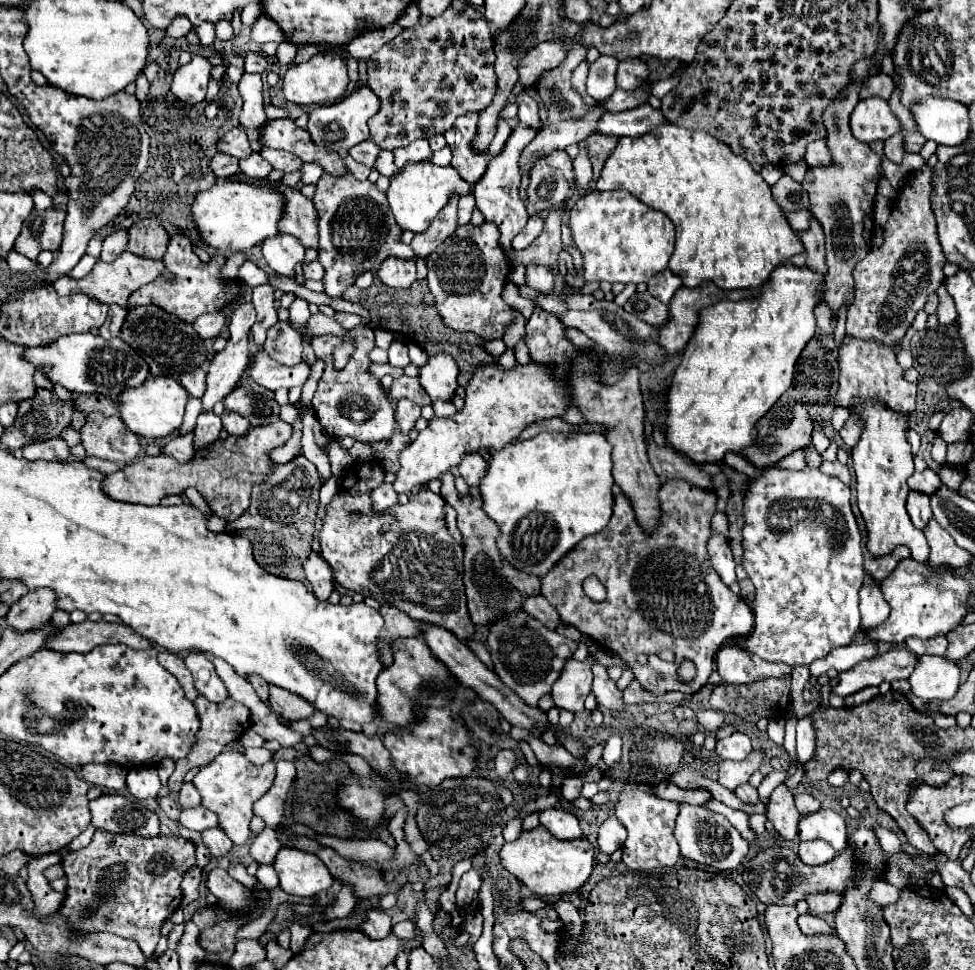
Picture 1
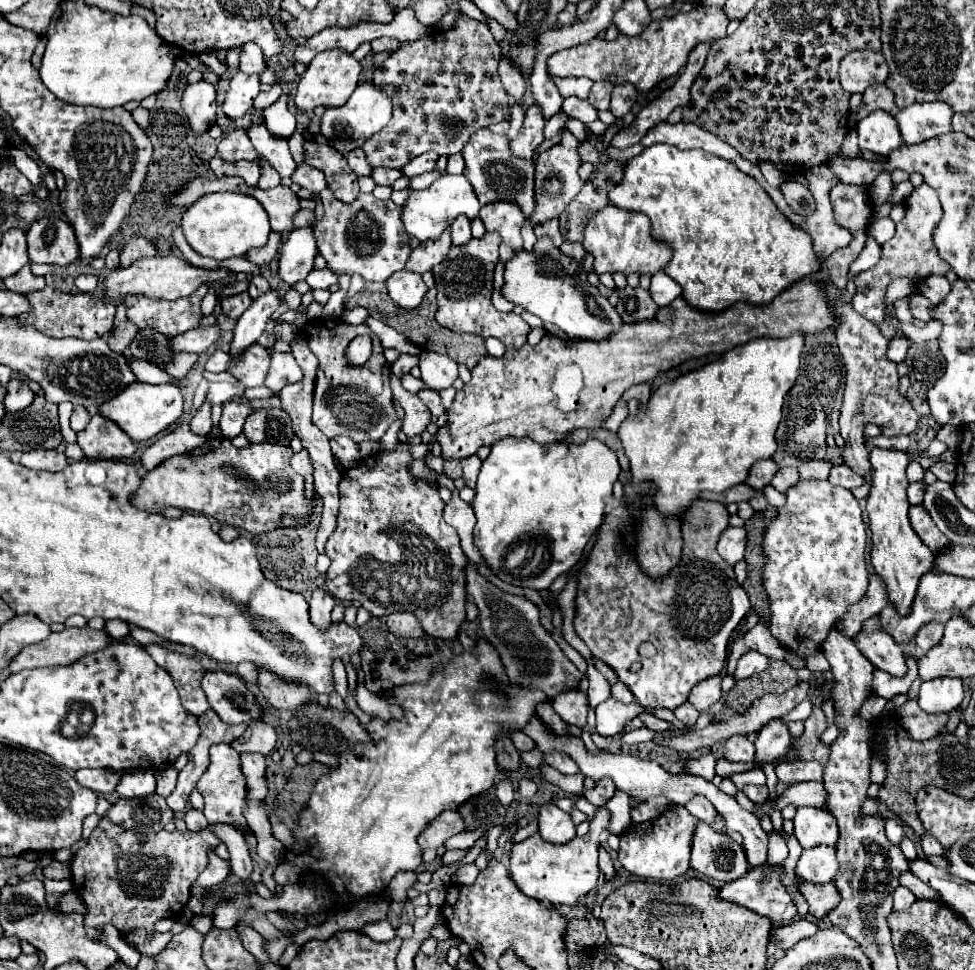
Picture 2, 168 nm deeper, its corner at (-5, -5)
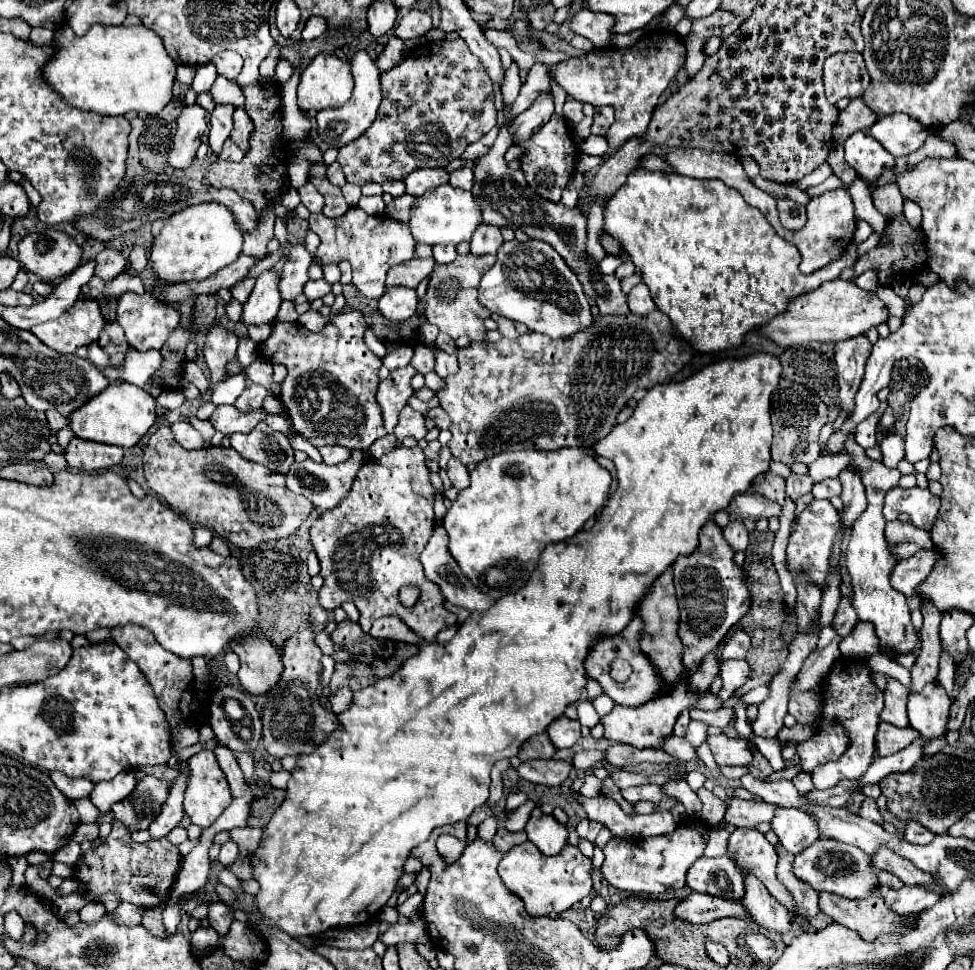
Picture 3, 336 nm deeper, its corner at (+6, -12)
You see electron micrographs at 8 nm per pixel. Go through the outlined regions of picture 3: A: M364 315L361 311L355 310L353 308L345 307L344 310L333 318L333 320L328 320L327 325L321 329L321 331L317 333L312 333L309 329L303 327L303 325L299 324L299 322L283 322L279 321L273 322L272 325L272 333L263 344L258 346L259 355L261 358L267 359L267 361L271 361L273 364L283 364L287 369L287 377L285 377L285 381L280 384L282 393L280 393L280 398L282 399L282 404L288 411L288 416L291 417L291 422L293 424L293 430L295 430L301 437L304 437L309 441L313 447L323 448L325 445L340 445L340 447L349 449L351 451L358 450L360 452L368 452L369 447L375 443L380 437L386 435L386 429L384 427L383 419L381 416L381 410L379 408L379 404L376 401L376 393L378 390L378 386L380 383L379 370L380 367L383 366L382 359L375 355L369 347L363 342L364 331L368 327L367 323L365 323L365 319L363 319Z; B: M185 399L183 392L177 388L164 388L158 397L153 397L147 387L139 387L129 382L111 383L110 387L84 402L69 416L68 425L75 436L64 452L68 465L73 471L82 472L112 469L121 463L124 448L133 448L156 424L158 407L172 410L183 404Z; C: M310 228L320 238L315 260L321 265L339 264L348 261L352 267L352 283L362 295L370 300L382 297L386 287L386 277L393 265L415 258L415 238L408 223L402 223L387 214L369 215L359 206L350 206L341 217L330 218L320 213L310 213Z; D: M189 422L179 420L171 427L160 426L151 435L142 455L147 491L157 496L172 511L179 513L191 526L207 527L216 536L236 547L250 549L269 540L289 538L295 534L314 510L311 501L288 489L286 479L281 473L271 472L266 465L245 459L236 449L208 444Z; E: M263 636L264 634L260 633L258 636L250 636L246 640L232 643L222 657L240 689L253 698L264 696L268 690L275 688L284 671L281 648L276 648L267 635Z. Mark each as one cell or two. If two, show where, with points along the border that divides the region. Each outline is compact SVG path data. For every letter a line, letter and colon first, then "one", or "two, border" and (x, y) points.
A: one
B: two, border (75, 436), (96, 442), (116, 444), (123, 448)
C: one
D: two, border (170, 427), (174, 439), (184, 448), (196, 449), (208, 446)
E: two, border (231, 647), (237, 655), (239, 662), (235, 677)

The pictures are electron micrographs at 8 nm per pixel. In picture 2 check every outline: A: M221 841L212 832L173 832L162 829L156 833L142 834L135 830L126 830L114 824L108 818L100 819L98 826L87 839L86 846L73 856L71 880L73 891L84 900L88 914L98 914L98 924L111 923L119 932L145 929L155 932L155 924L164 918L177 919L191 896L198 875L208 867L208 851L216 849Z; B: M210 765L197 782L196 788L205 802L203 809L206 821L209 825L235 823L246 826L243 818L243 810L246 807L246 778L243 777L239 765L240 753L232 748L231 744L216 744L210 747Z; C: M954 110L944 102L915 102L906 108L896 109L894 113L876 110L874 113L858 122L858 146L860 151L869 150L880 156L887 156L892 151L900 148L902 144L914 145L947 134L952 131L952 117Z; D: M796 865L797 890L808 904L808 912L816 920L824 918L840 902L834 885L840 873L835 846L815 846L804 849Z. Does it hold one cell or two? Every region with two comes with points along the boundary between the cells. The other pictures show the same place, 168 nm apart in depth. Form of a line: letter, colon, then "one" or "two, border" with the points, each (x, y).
A: one
B: one
C: two, border (892, 113), (897, 124), (898, 133), (904, 143)
D: two, border (797, 880), (800, 879), (811, 883), (832, 883)

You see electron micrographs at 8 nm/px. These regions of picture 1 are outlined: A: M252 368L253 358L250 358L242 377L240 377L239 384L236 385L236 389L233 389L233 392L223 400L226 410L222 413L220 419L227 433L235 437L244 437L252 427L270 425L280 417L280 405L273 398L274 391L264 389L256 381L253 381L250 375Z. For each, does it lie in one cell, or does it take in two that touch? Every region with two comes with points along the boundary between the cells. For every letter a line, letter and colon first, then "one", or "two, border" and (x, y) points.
A: two, border (225, 410), (238, 412), (252, 426)

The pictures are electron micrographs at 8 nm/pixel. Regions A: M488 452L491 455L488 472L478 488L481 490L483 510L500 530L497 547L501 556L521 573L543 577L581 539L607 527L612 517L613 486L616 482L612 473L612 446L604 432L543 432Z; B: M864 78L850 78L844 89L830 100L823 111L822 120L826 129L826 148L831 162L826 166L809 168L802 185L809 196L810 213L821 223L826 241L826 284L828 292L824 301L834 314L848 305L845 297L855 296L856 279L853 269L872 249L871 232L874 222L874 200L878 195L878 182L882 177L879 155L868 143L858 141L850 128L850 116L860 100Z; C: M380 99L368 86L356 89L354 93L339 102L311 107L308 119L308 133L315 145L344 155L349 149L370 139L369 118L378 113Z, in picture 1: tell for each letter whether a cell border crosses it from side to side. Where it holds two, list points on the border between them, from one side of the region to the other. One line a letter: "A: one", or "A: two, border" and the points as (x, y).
A: one
B: one
C: one

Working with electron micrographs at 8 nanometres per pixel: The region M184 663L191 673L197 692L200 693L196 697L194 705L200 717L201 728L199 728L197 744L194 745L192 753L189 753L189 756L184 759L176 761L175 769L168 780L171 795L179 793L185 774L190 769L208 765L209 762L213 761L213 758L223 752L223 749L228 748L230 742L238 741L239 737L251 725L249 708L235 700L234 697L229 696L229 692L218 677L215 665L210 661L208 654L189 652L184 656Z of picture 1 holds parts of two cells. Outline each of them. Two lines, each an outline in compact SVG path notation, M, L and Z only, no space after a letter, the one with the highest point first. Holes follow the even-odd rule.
M189 652L184 656L184 663L191 673L197 692L204 695L208 701L221 702L229 696L208 654Z
M200 694L196 697L194 705L201 721L197 744L194 745L192 753L189 753L189 756L176 761L175 769L168 780L171 795L177 795L177 793L179 793L184 782L185 774L189 772L190 769L208 765L209 762L213 761L213 758L223 752L223 749L228 748L230 742L238 741L239 737L241 737L251 725L249 708L240 701L235 700L232 696L226 697L226 699L221 702L214 702L208 701L204 695Z

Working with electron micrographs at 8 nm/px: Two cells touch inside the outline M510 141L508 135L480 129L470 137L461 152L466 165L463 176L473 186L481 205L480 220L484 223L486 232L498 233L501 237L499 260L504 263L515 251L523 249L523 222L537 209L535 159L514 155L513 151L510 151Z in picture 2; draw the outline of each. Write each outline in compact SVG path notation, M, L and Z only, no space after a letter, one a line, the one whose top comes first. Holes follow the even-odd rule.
M488 129L475 132L461 152L466 165L463 176L473 186L481 206L510 202L522 211L525 219L529 219L537 209L535 159L514 155L513 151L510 151L510 141L508 135L492 133Z
M495 202L493 205L481 206L480 220L486 232L498 233L502 242L499 246L499 260L506 263L515 251L523 249L521 229L525 222L524 214L510 202Z

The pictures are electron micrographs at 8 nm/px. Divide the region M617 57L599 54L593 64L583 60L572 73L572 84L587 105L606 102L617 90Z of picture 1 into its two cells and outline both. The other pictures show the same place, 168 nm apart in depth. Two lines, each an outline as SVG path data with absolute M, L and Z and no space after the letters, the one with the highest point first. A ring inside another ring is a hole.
M599 54L598 59L590 64L586 89L594 102L606 102L617 90L616 74L619 62L617 57Z
M583 60L581 64L573 71L572 73L572 84L581 97L583 97L583 101L587 103L587 105L593 105L594 99L589 96L589 92L586 89L586 81L588 78L588 68L590 63L586 60Z

